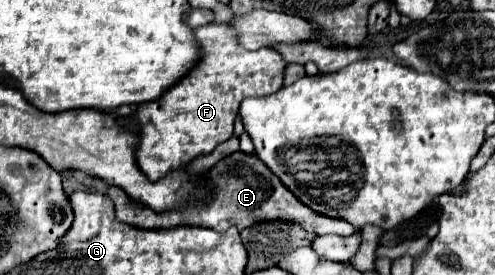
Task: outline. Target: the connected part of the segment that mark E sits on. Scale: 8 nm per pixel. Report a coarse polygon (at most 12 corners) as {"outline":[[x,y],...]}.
{"outline":[[233,152],[197,182],[209,198],[161,214],[109,186],[137,228],[225,232],[293,222],[313,234],[361,228],[301,204],[257,154]]}

